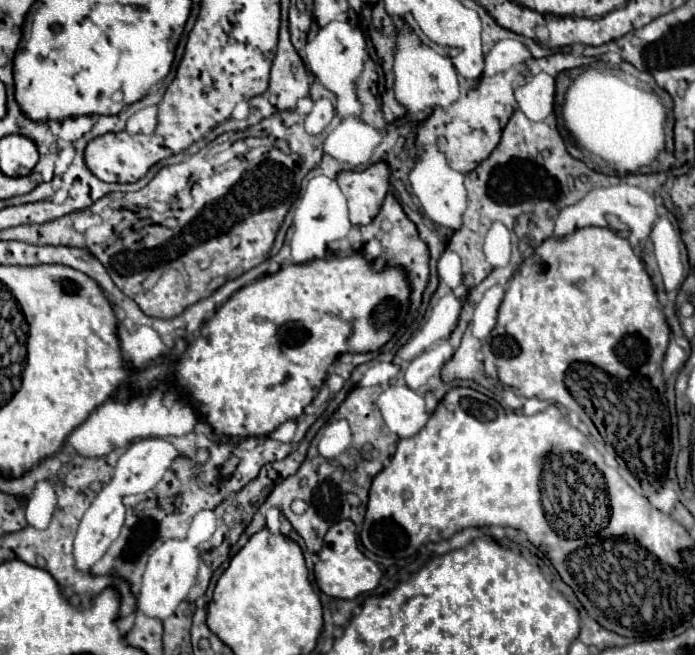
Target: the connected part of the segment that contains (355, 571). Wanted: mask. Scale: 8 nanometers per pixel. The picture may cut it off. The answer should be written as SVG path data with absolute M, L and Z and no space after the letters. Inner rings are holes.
M342 520L334 524L328 534L324 536L324 546L318 552L318 562L314 566L314 576L318 588L332 596L332 598L342 598L342 600L354 600L362 592L370 592L378 586L378 580L382 576L380 568L376 562L368 560L360 550L356 542L356 528L352 520Z

